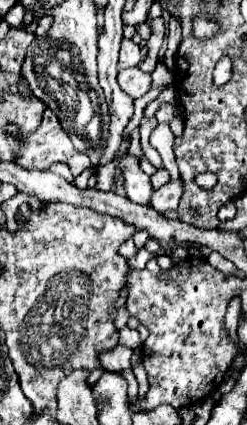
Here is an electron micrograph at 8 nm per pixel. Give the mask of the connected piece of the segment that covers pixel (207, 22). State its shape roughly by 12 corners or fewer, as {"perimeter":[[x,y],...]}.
{"perimeter":[[209,17],[193,23],[197,37],[213,37],[219,25]]}

